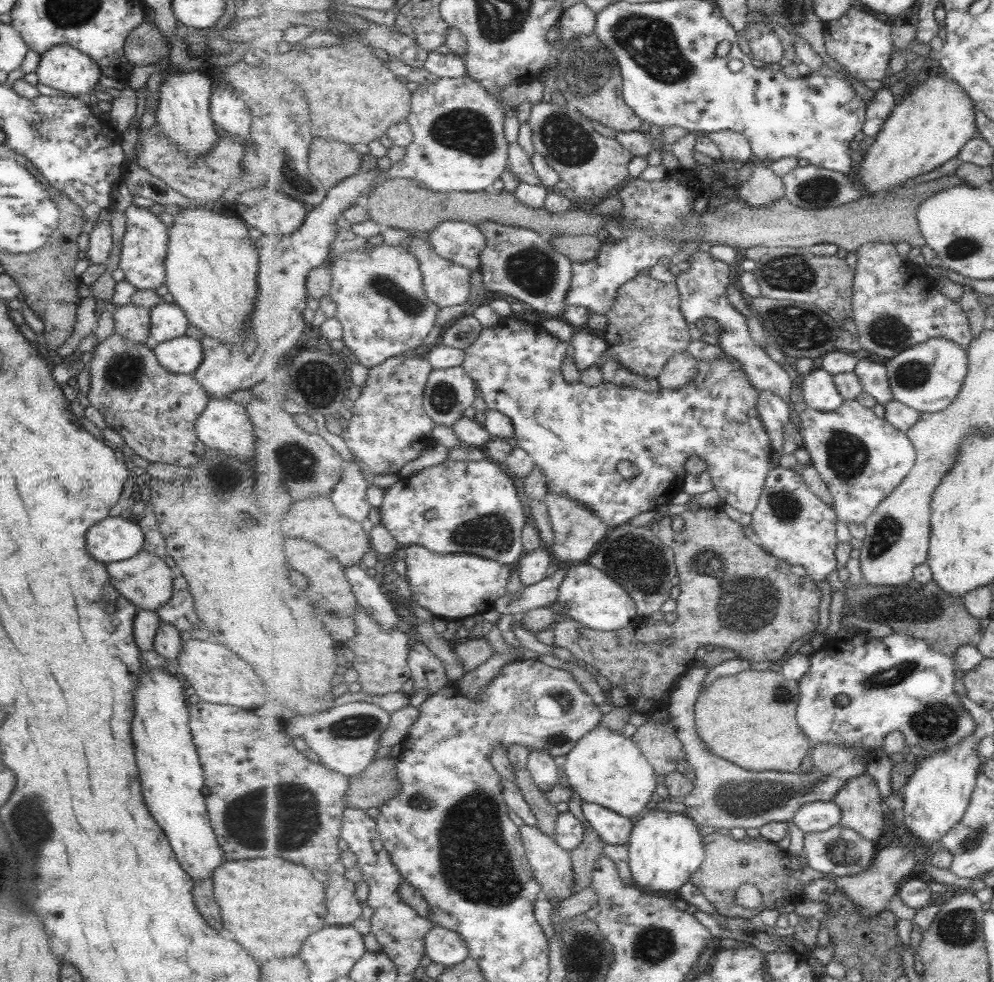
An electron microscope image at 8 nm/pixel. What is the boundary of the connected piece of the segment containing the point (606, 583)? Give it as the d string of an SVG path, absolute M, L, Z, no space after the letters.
M588 562L571 564L559 593L559 598L556 604L552 605L552 609L561 617L581 622L591 630L609 633L612 630L625 629L638 619L637 605L629 592L604 570L591 566Z

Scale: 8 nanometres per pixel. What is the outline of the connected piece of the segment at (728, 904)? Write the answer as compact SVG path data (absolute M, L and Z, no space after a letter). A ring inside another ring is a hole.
M711 833L704 836L706 857L701 868L691 877L691 882L707 897L716 910L729 920L738 918L758 918L765 909L774 909L775 904L787 895L795 901L801 898L803 887L797 887L791 895L784 890L789 886L791 872L807 868L808 858L801 852L801 859L781 849L773 841L758 836L745 836L741 840L733 840L732 835ZM745 883L755 884L763 894L763 908L743 908L735 900L737 889Z

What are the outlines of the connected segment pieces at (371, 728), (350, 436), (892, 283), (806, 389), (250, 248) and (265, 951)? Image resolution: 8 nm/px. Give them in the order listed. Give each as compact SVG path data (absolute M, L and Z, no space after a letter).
M355 701L308 717L297 714L286 716L285 727L288 734L297 739L300 745L311 749L311 755L317 758L319 762L351 778L364 773L373 761L379 759L372 760L373 756L379 752L380 738L385 736L385 730L389 730L388 726L391 725L391 722L392 713L385 711L383 707L379 707L376 703Z
M402 355L369 368L368 378L350 410L353 415L348 421L348 429L341 434L347 448L365 466L368 475L399 475L405 464L435 445L433 431L437 424L423 406L424 390L433 369L424 356L409 358Z
M869 242L857 250L856 293L853 295L854 324L865 351L891 359L909 346L932 338L948 338L967 349L973 340L967 314L951 297L940 290L929 290L930 284L907 284L913 270L899 256L899 245L893 242Z
M823 368L811 371L802 381L804 399L815 410L833 412L844 404L844 398L828 370Z
M195 206L182 209L182 211L174 216L171 226L167 227L167 256L165 256L165 262L163 262L164 285L168 290L167 299L182 309L183 314L188 320L188 324L195 326L195 328L199 329L203 335L210 336L213 340L224 342L227 345L240 345L248 339L248 336L246 336L246 322L248 321L248 316L251 312L256 295L256 274L258 267L258 255L255 250L253 237L254 234L240 217L214 212L213 209L209 207Z
M285 858L223 861L212 870L211 879L212 895L221 912L221 928L231 932L233 940L255 960L279 960L281 956L293 956L303 948L301 942L305 942L313 932L319 932L328 925L326 885L319 882L305 865L289 862Z

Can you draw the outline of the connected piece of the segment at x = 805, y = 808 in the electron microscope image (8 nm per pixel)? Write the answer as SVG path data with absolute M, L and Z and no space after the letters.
M833 801L809 802L803 805L793 819L793 823L804 833L821 832L839 826L842 821L842 810Z

